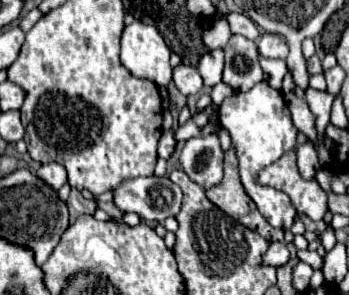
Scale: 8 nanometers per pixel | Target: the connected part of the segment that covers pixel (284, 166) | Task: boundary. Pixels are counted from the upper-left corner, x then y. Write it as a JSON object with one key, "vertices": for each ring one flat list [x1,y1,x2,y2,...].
{"vertices":[[288,151,278,161,268,165,258,181,274,189,284,191,298,213,308,215,312,221,320,221,326,213,326,191,316,179,302,179,296,167,296,151]]}

